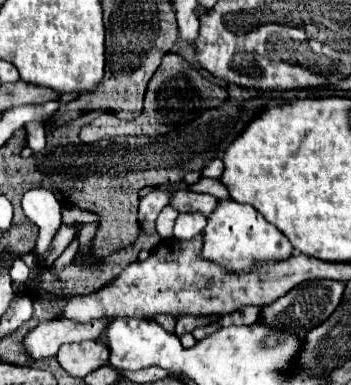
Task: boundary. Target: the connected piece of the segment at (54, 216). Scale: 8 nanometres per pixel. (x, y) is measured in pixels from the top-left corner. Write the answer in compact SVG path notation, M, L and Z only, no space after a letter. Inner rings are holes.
M33 188L23 194L21 200L23 214L39 226L39 240L35 248L35 256L43 254L49 248L49 242L53 240L55 232L61 226L61 204L55 200L55 196L47 190Z

